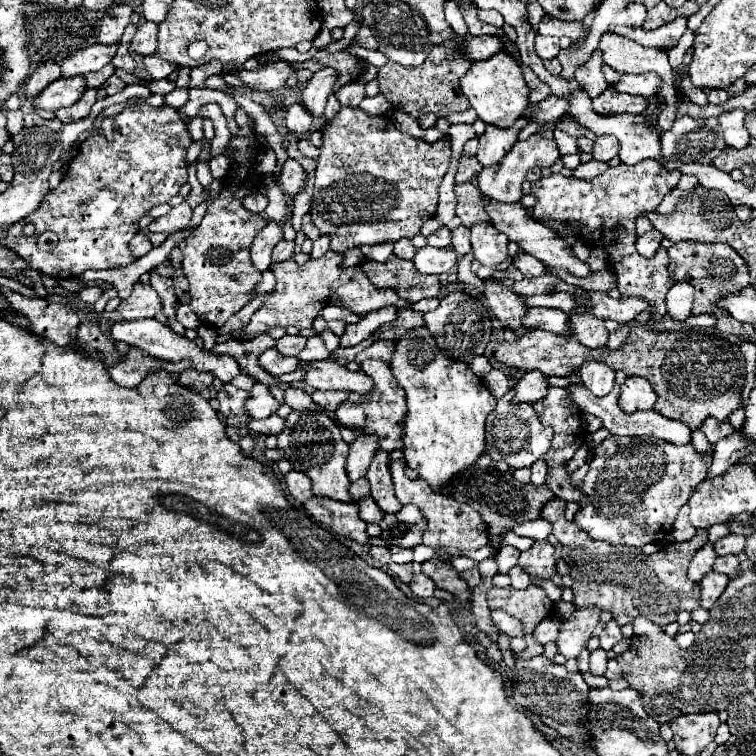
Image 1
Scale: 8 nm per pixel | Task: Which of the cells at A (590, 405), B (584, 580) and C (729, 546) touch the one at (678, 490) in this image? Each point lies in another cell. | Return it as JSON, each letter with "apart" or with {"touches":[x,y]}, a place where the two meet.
{"A":{"touches":[653,436]},"B":{"touches":[602,540]},"C":"apart"}

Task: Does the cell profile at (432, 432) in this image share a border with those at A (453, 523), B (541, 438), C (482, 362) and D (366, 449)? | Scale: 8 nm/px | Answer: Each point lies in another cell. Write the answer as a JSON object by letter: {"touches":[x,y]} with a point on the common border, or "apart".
{"A":{"touches":[432,490]},"B":{"touches":[485,425]},"C":{"touches":[474,372]},"D":"apart"}

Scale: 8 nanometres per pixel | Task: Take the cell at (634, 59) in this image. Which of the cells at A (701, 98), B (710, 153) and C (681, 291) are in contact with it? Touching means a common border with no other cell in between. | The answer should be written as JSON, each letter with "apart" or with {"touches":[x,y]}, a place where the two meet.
{"A":{"touches":[678,89]},"B":{"touches":[670,128]},"C":"apart"}

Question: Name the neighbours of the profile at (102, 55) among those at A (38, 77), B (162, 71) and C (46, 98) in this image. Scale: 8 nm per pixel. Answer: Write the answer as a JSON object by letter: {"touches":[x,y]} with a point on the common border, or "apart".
{"A":{"touches":[60,69]},"B":"apart","C":{"touches":[72,76]}}

